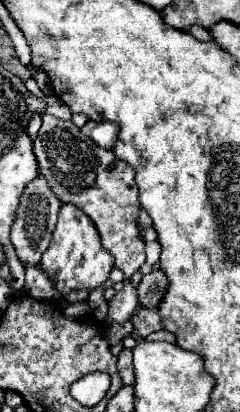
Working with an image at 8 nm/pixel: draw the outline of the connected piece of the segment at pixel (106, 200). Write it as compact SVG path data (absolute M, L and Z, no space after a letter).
M51 114L43 116L33 154L39 164L39 174L49 180L57 198L79 206L93 220L105 250L115 256L115 266L123 270L125 278L131 278L145 264L145 240L137 226L141 204L137 200L133 168L117 158L113 150L105 150L83 136L71 120L59 120Z

